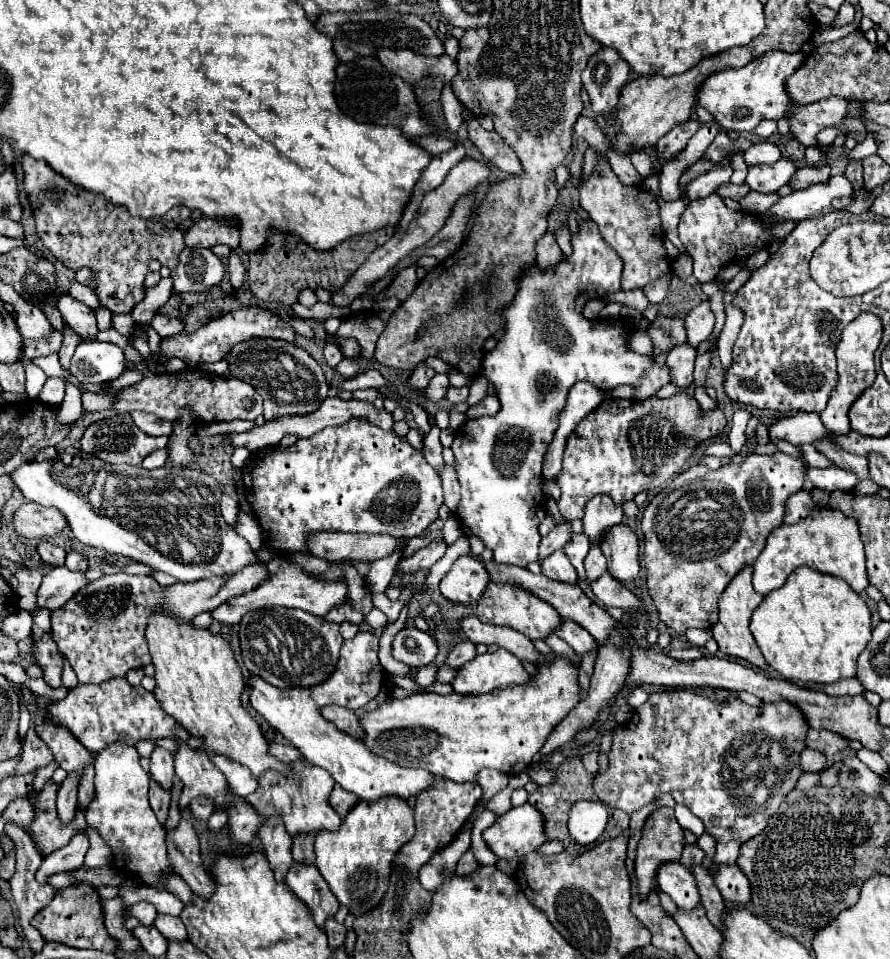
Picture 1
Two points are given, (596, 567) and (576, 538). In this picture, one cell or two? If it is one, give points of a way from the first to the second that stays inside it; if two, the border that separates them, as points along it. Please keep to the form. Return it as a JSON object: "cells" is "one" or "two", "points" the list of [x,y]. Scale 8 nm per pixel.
{"cells":"two","points":[[582,578],[584,576],[584,560],[587,556],[587,553],[589,553],[589,551],[591,550],[592,546]]}

